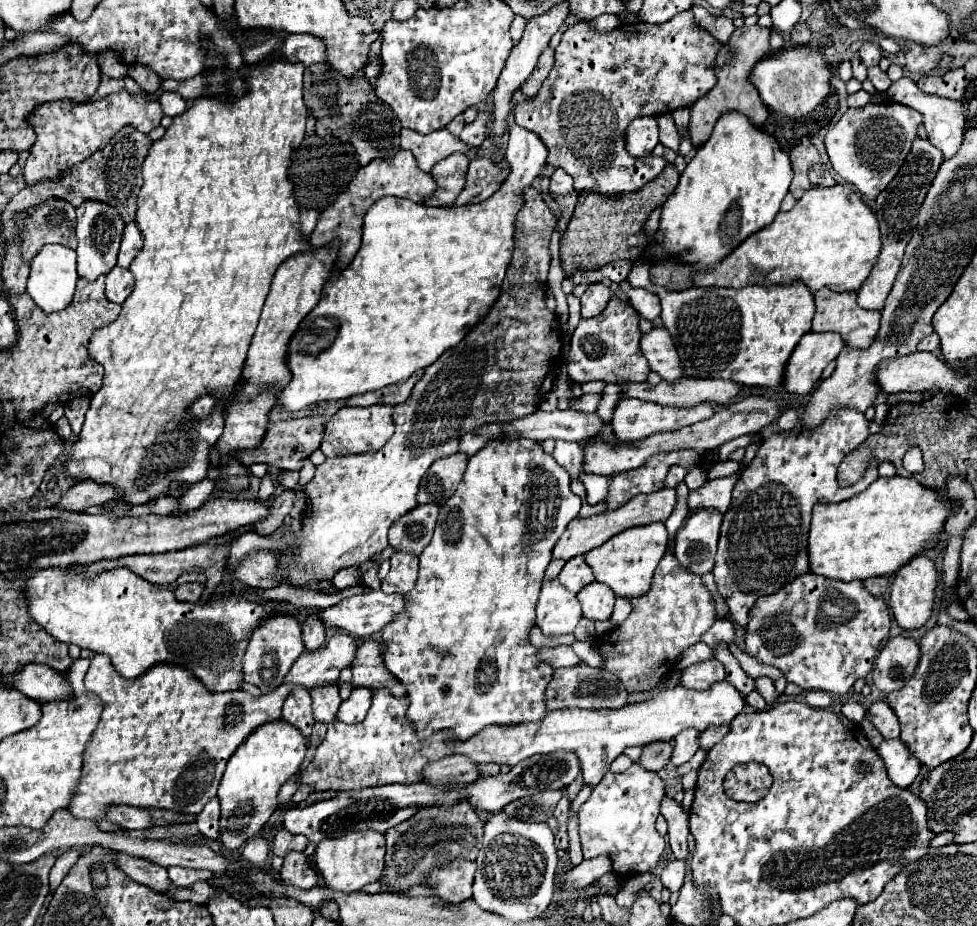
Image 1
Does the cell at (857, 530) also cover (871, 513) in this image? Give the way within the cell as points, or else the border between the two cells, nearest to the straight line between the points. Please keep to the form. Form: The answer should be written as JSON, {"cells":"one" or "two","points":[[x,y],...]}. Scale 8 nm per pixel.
{"cells":"one","points":[[862,520]]}

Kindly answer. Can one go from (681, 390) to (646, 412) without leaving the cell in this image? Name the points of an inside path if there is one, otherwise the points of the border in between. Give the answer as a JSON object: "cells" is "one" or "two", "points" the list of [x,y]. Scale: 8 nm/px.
{"cells":"two","points":[[622,398],[636,398],[641,399],[642,401],[658,403],[658,405],[663,405],[664,407],[679,408],[695,407],[700,403],[710,402]]}

